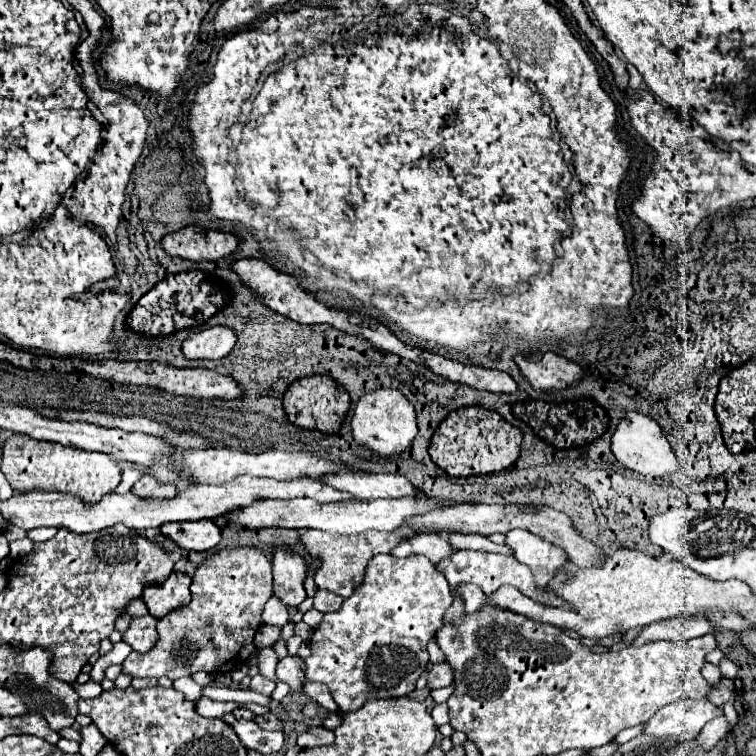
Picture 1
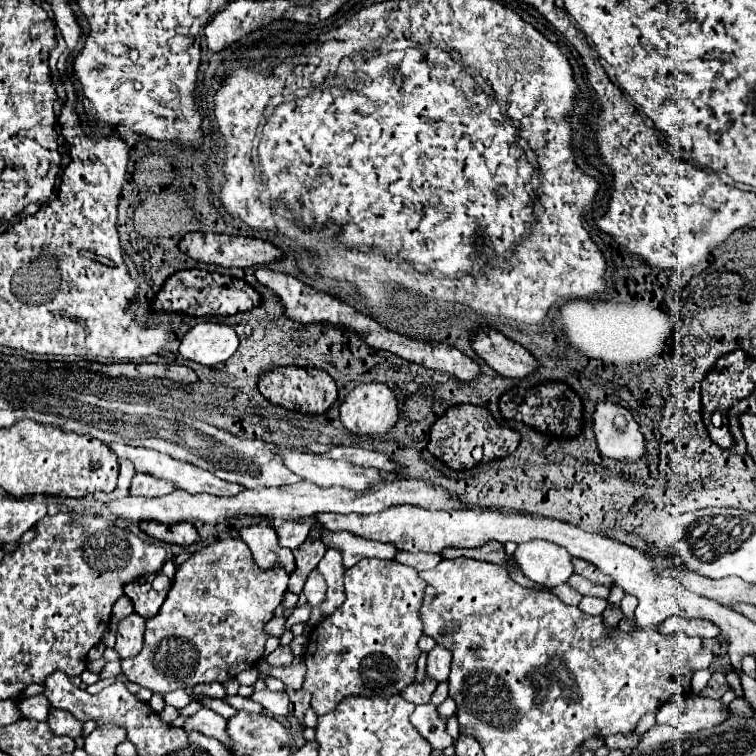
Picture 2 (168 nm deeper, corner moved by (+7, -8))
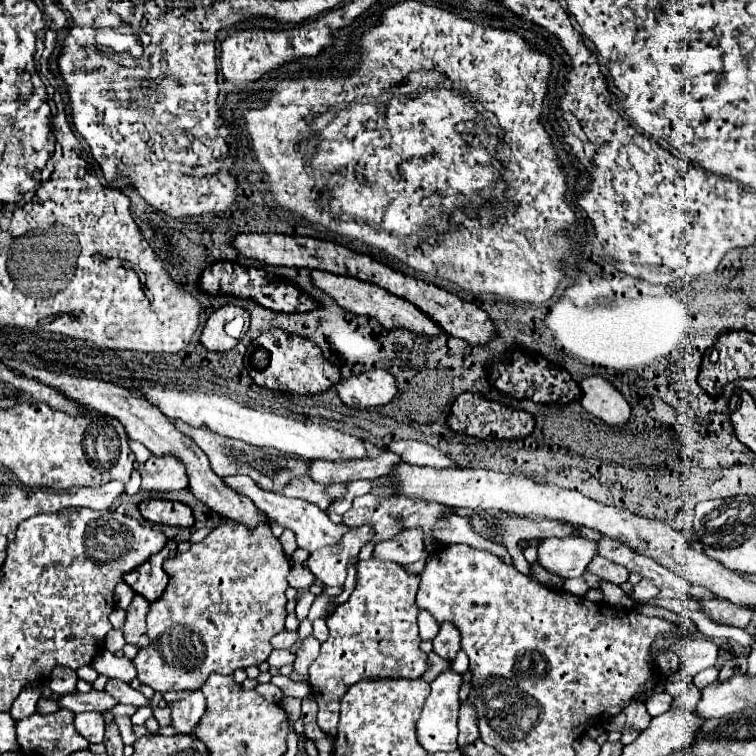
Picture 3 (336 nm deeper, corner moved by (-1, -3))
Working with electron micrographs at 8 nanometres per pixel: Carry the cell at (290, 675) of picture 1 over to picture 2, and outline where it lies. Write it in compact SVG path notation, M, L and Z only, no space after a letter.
M278 647L274 653L268 655L268 665L272 665L272 667L288 667L288 665L292 665L292 659L294 657L292 657L288 647Z

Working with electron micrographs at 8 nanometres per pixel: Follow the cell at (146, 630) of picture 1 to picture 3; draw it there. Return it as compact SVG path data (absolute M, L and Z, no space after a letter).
M136 594L126 610L126 622L122 626L122 632L124 632L124 638L128 644L134 644L138 648L146 646L146 642L148 642L146 614L148 614L148 600L144 596Z

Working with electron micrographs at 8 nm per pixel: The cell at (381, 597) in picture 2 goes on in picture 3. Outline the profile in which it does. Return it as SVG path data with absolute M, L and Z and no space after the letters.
M360 560L358 562L358 582L356 590L344 602L334 610L332 616L328 616L328 628L330 636L320 646L318 658L308 668L308 682L312 684L312 696L318 702L318 726L328 736L336 736L338 732L338 710L340 700L348 692L352 684L358 680L376 680L376 678L420 678L428 670L426 654L420 650L420 636L418 636L418 606L416 606L416 592L418 592L420 578L408 574L400 564L396 562L384 562L384 560Z

